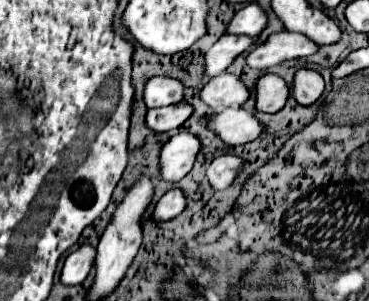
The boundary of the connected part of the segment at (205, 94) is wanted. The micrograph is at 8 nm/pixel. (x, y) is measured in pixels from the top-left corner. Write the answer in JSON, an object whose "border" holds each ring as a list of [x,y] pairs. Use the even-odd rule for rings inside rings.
{"border":[[[222,73],[218,77],[212,77],[202,83],[200,99],[212,109],[222,111],[224,107],[240,107],[248,99],[250,91],[248,87],[234,75]]]}

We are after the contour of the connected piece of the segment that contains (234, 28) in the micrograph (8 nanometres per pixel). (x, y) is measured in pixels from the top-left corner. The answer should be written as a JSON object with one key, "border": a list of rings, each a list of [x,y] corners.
{"border":[[[246,5],[234,15],[226,33],[256,37],[264,27],[266,27],[266,13],[258,5]]]}

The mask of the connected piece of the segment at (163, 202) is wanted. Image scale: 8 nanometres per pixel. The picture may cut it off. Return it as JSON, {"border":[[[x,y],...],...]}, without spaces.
{"border":[[[172,187],[154,207],[150,219],[152,221],[170,221],[174,219],[176,215],[180,215],[186,207],[186,199],[184,199],[184,193],[176,187]]]}

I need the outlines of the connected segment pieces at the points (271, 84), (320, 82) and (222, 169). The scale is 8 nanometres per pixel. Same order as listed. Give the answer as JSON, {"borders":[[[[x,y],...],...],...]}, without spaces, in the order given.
{"borders":[[[[264,73],[256,79],[256,111],[276,113],[284,107],[290,95],[290,87],[274,73]]],[[[300,67],[294,73],[294,83],[292,83],[292,95],[300,105],[310,105],[314,103],[324,91],[324,79],[318,71]]],[[[220,155],[216,157],[208,169],[206,169],[206,181],[212,189],[220,191],[220,189],[226,189],[232,185],[236,173],[238,173],[238,167],[240,167],[240,159],[234,157],[234,155]]]]}

